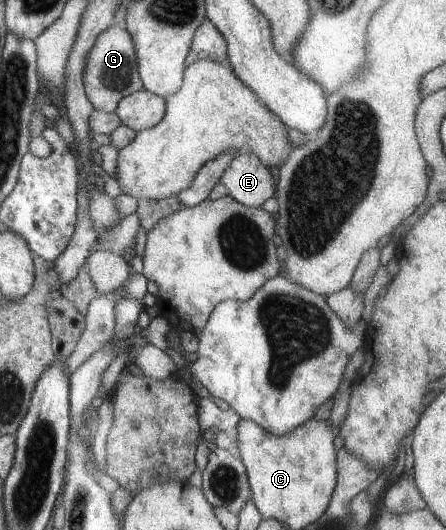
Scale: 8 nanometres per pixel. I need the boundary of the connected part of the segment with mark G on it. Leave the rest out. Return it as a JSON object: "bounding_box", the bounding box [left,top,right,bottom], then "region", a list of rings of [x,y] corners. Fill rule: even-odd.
{"bounding_box":[82,25,142,112],"region":[[[110,25],[98,33],[92,49],[86,55],[82,71],[82,87],[94,110],[114,112],[117,103],[127,95],[142,88],[132,38],[126,29]]]}

